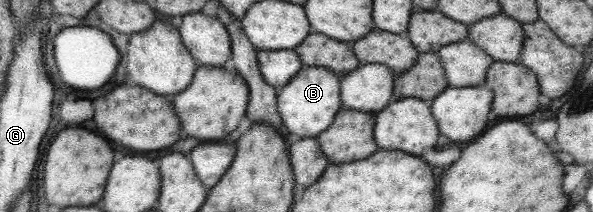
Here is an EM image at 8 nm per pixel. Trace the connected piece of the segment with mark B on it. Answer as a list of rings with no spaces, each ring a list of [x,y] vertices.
[[[302,66],[296,75],[278,89],[276,107],[284,127],[298,137],[315,137],[334,119],[340,107],[340,75],[321,66]]]

